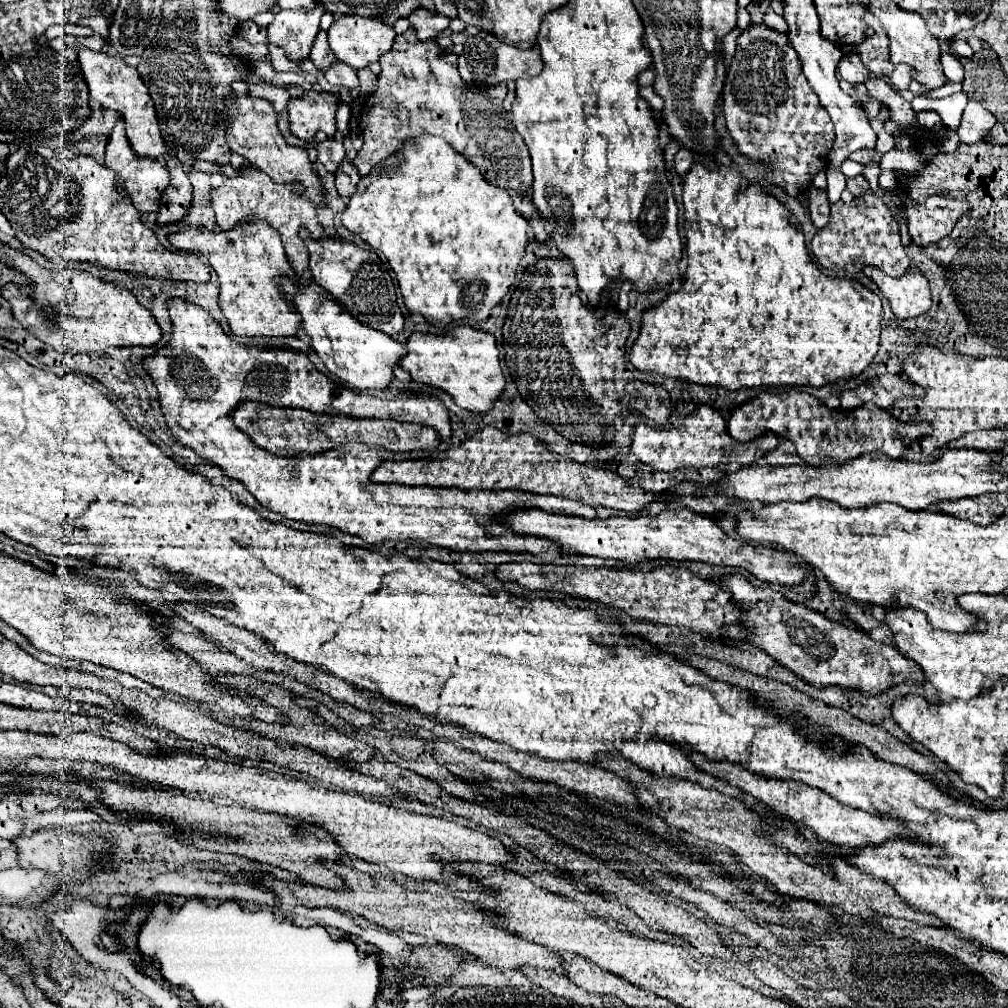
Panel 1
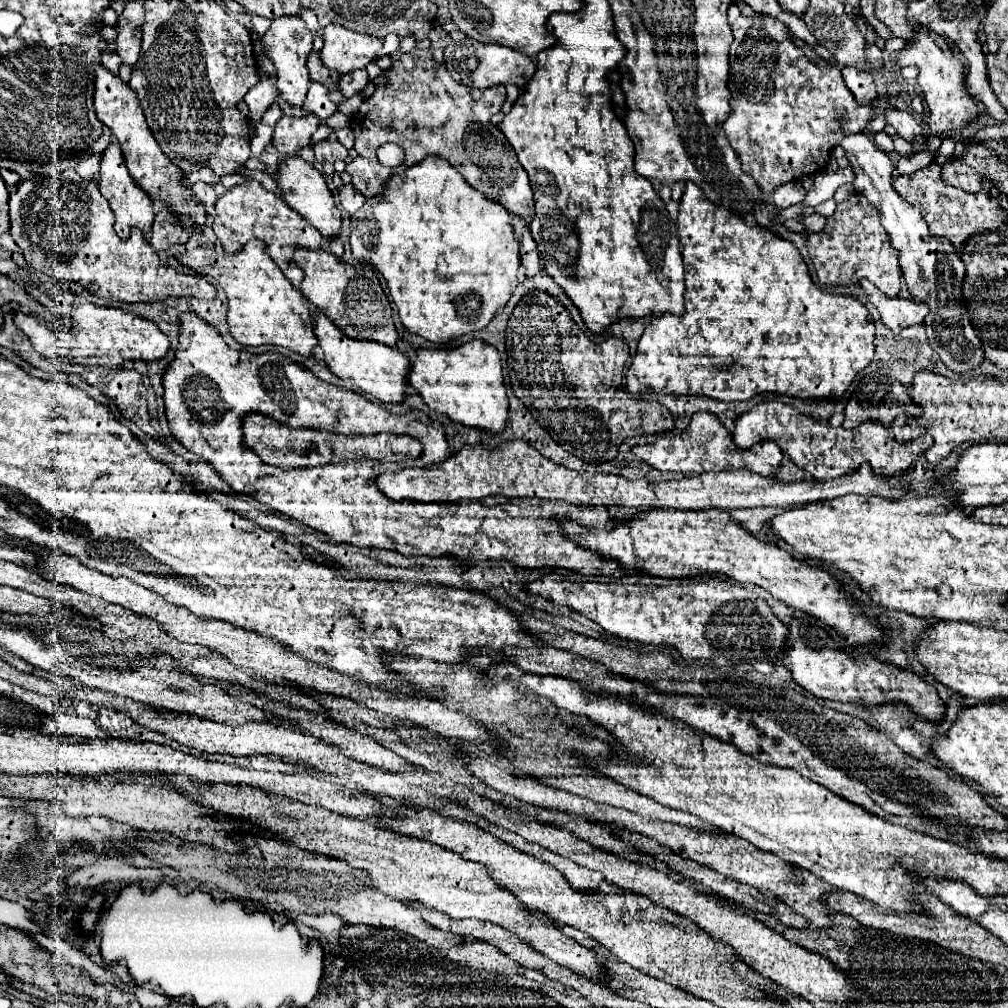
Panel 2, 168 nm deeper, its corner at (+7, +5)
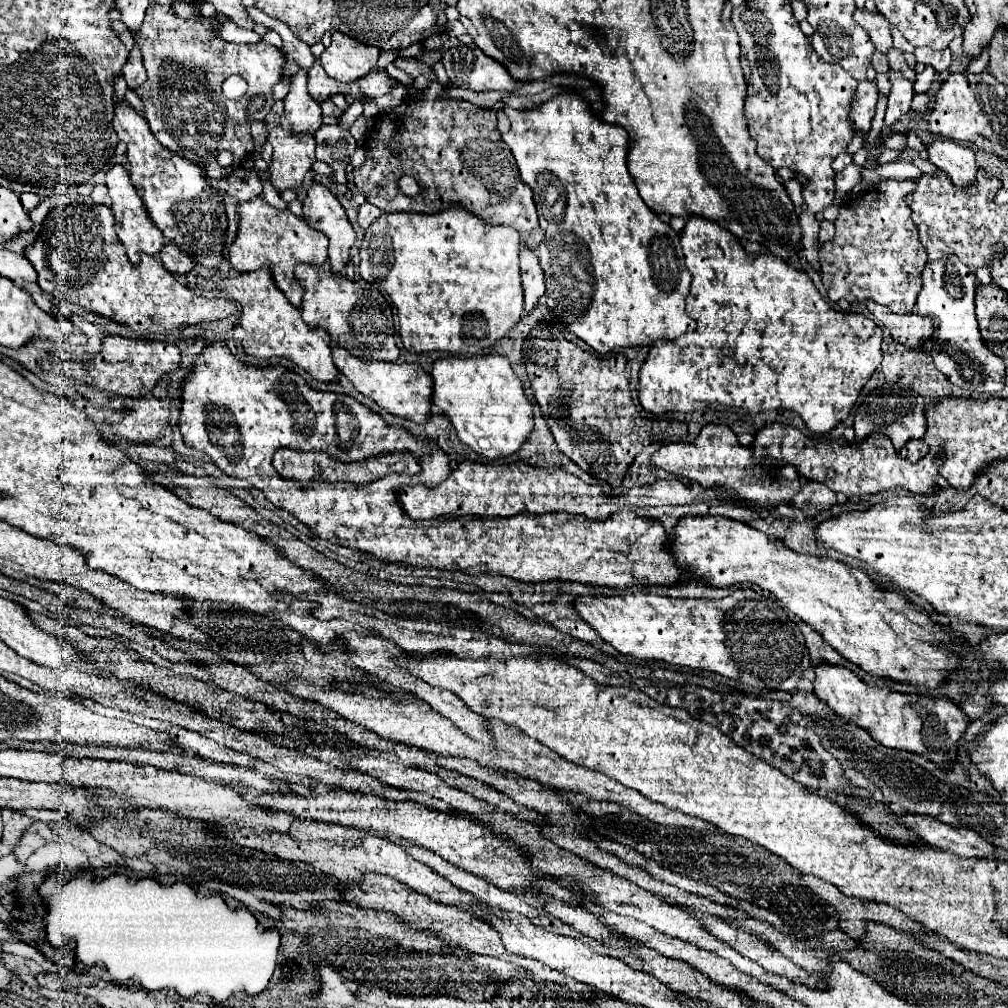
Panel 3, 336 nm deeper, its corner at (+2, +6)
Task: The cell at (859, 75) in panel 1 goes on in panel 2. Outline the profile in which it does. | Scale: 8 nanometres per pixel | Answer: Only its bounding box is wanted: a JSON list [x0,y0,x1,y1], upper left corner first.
[842,66,876,104]

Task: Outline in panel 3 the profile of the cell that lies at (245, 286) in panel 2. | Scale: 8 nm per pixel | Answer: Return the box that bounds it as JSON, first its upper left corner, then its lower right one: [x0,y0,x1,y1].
[209,271,339,381]

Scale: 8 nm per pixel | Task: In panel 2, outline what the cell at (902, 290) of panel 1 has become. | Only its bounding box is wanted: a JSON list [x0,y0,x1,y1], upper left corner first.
[860,280,928,332]

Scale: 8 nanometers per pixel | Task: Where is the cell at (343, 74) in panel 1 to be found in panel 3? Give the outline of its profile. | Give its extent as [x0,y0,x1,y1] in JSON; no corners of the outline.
[359,71,395,99]

